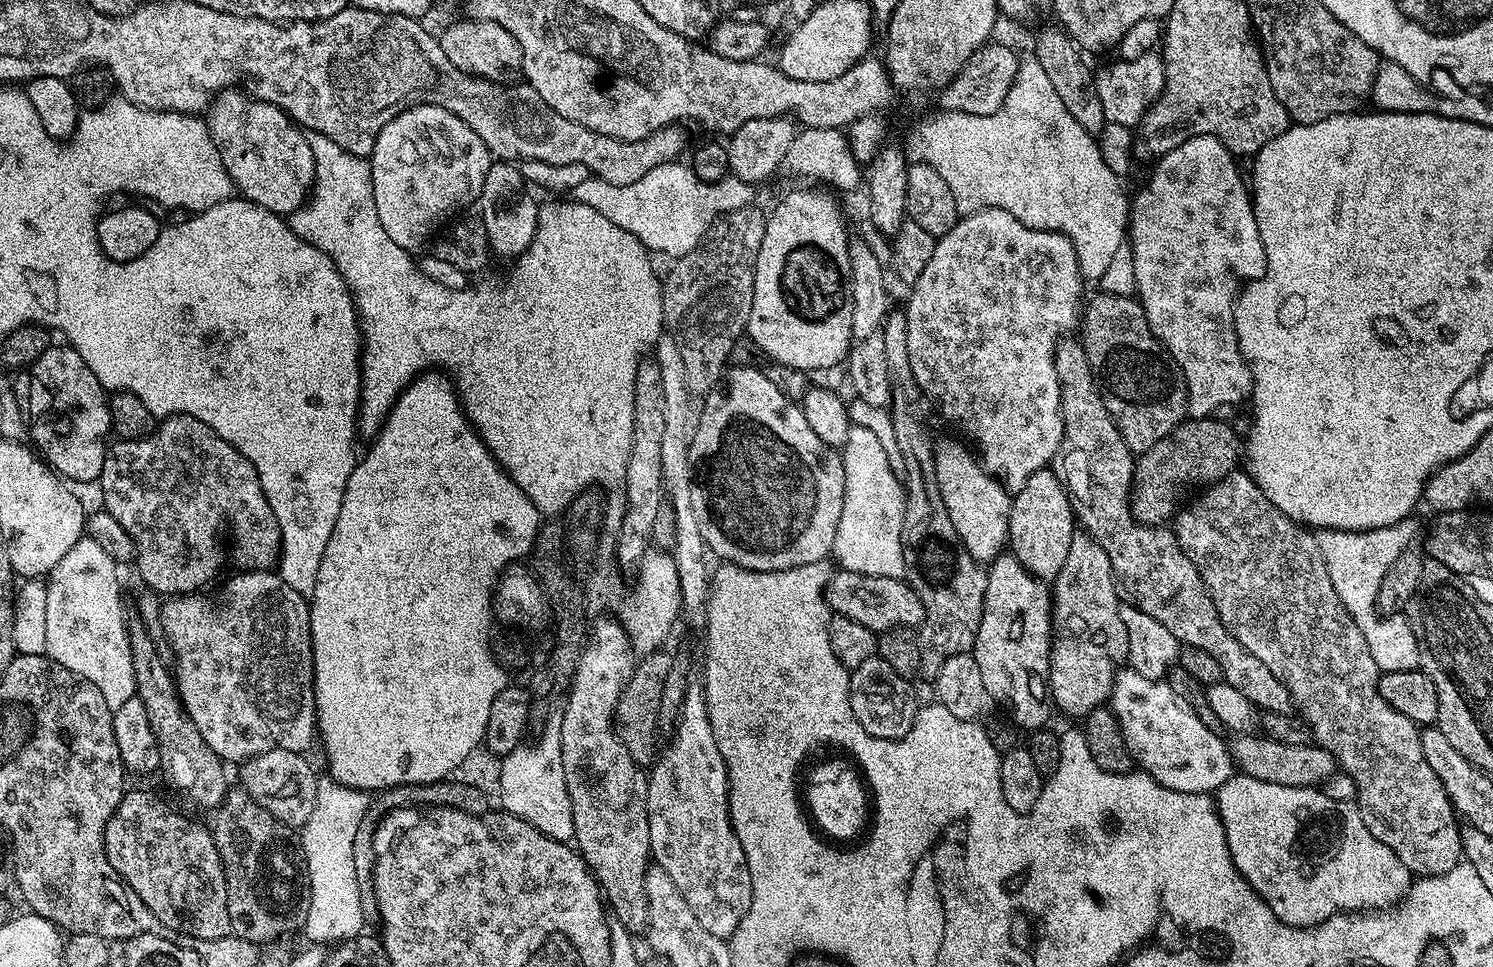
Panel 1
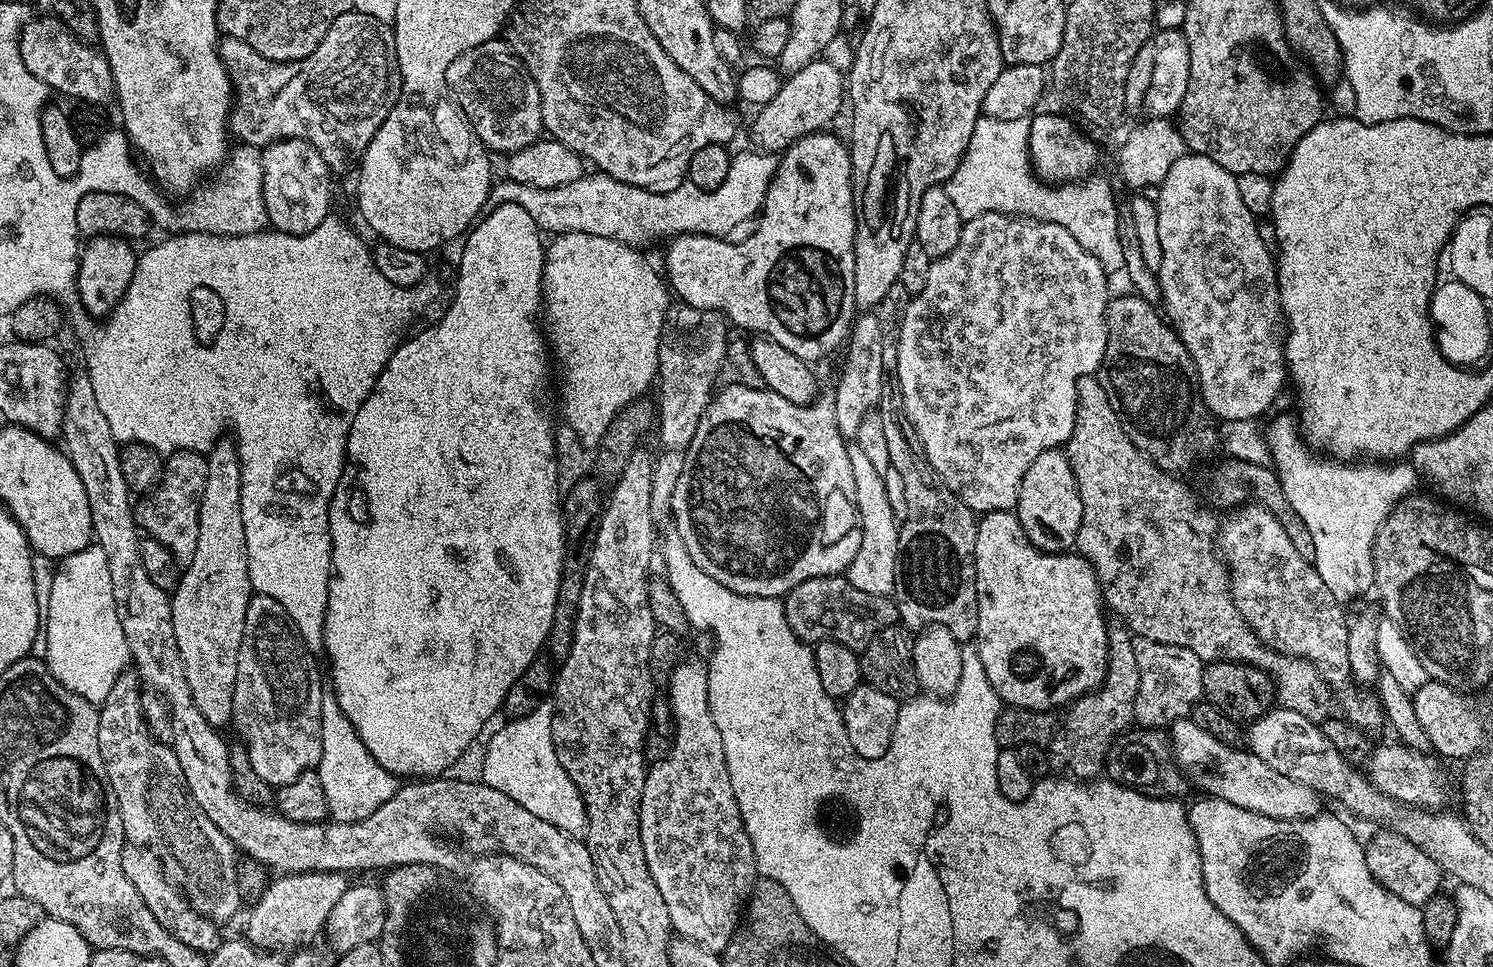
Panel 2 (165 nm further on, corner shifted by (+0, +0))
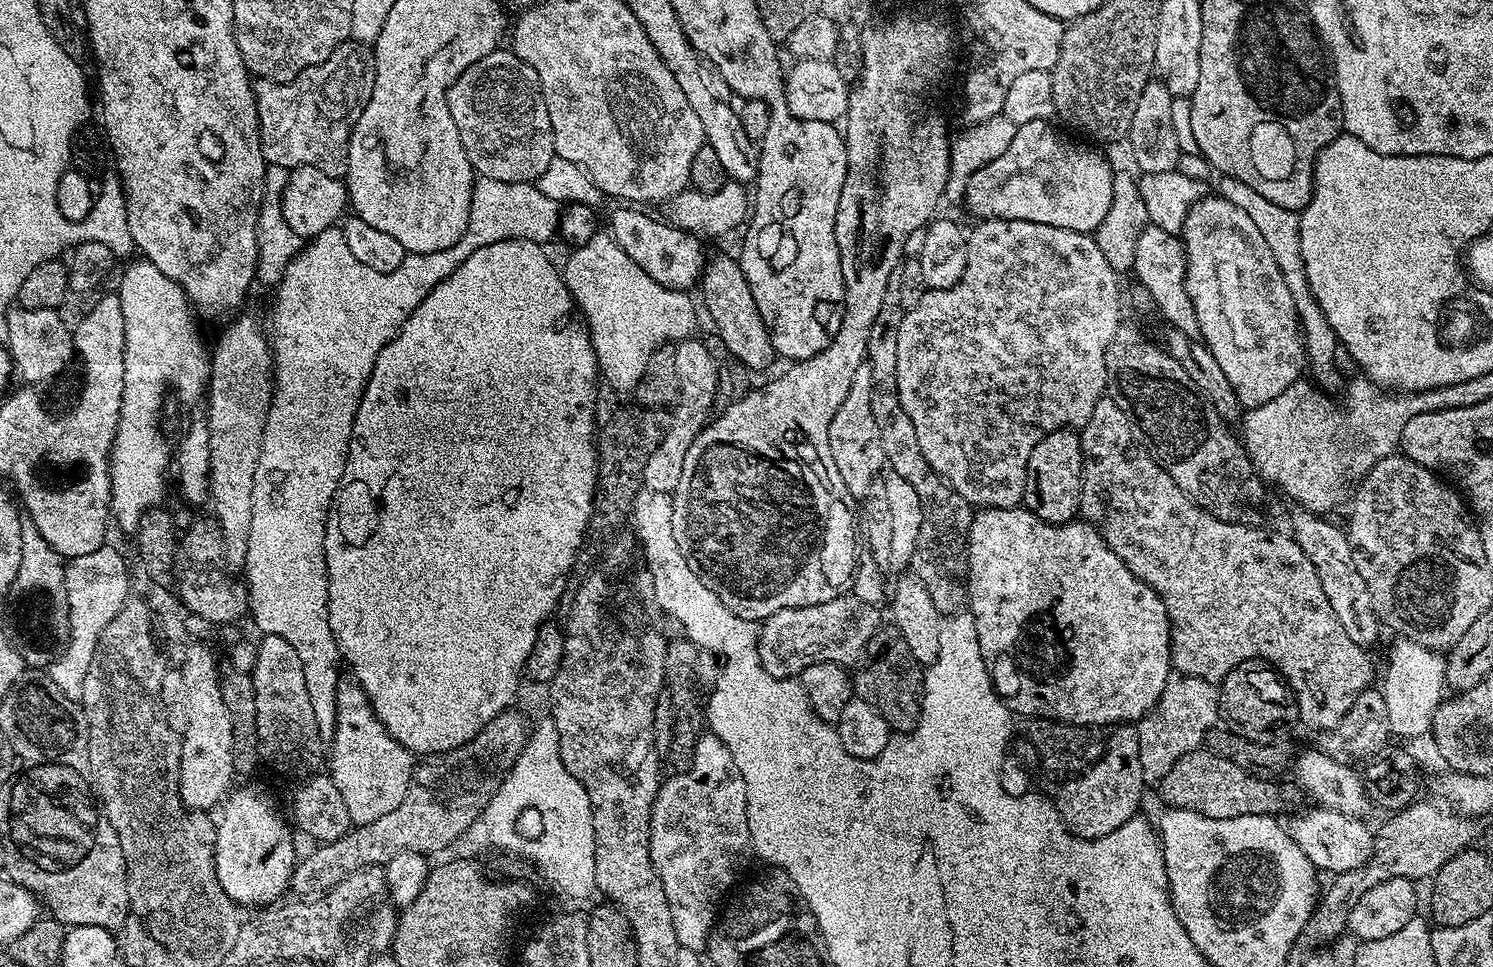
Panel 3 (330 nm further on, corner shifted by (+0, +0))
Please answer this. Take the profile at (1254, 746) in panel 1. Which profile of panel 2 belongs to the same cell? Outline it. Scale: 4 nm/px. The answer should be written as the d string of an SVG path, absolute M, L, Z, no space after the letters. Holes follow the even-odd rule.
M1401 742L1384 744L1375 749L1366 761L1366 775L1370 783L1382 794L1394 798L1399 804L1417 806L1424 810L1440 810L1452 796L1452 780L1435 755L1419 748L1408 748Z

